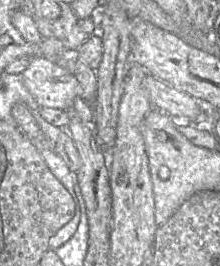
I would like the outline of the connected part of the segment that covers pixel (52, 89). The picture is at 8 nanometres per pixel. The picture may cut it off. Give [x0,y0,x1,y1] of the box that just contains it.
[22,57,82,111]

